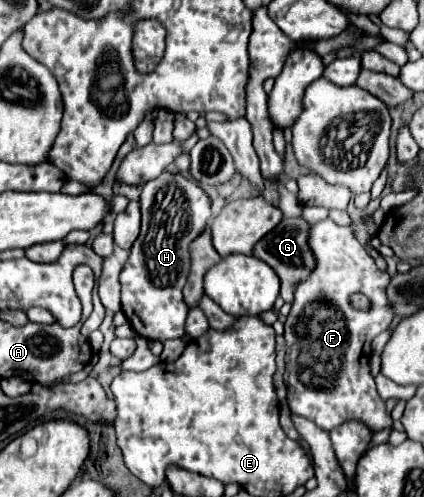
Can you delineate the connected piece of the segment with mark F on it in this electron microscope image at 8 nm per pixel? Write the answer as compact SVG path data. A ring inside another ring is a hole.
M326 218L312 226L310 232L310 246L318 260L318 268L310 274L304 284L298 284L294 294L292 310L284 324L284 338L286 338L286 372L284 382L288 386L288 404L292 414L304 416L318 424L324 430L334 430L348 420L362 422L372 432L380 432L384 428L392 428L390 412L386 404L376 392L374 376L370 374L370 354L372 354L372 340L388 330L394 318L394 310L390 300L386 298L386 286L390 284L390 276L378 270L374 258L368 250L354 238L350 228L338 226L332 218ZM354 292L362 292L372 300L372 310L362 314L350 306L350 296Z

